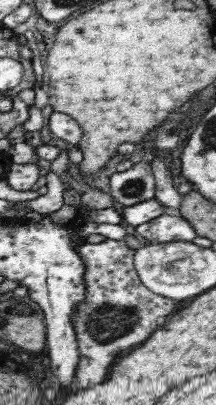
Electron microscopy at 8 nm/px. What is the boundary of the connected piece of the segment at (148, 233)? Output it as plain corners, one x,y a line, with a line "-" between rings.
159,215
135,227
140,239
147,243
168,243
171,241
192,241
196,236
193,225
181,216

